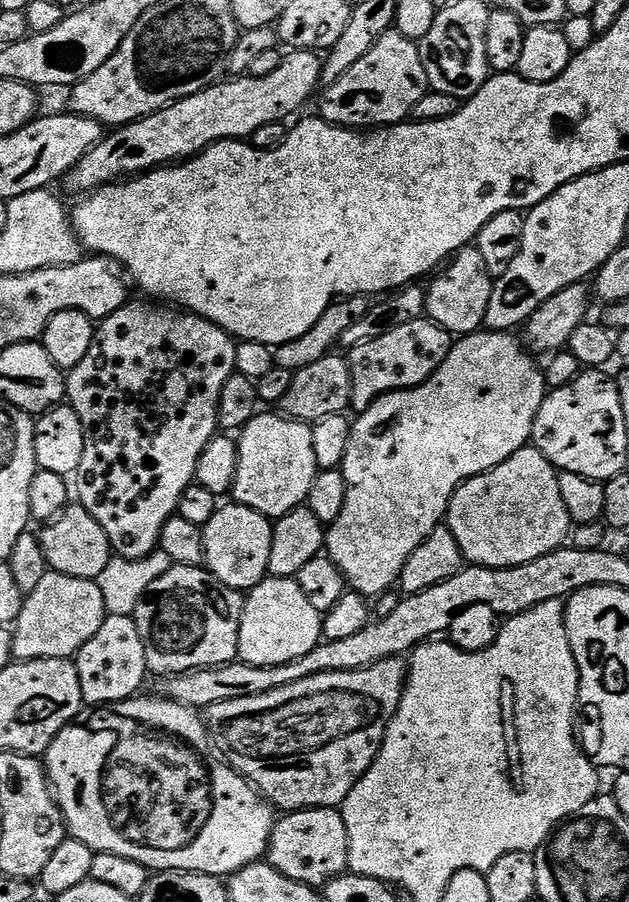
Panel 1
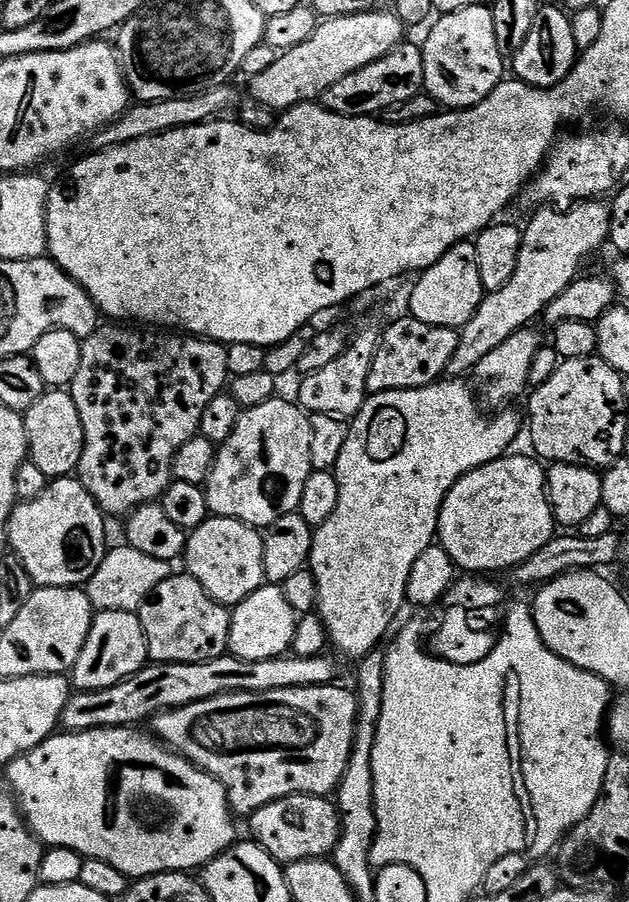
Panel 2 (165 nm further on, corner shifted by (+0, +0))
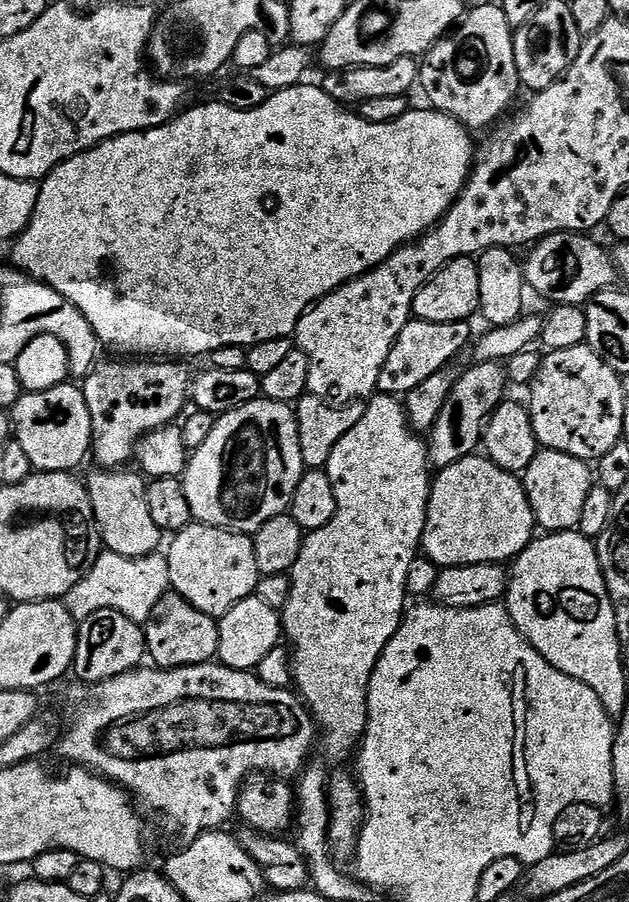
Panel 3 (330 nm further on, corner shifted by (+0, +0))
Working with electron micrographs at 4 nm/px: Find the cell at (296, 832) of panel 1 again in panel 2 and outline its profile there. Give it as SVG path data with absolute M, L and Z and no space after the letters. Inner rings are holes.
M287 796L281 800L275 800L253 812L247 824L249 830L252 831L251 839L261 844L275 860L280 861L284 866L299 860L319 860L331 857L340 837L340 813L335 803L326 796Z

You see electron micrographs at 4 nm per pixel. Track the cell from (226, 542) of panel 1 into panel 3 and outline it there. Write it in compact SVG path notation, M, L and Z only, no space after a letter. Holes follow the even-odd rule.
M193 522L175 533L171 540L172 545L166 548L171 591L186 598L186 602L198 610L219 618L226 615L235 604L255 593L261 574L254 558L251 535Z

